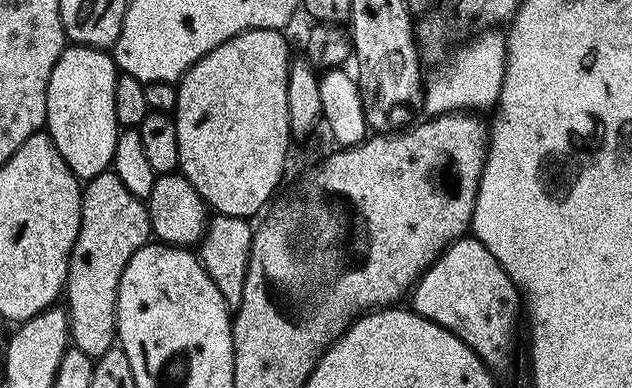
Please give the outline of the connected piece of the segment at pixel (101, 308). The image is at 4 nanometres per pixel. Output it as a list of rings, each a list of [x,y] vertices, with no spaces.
[[[114,171],[101,172],[84,185],[81,193],[81,225],[71,250],[63,293],[69,313],[72,347],[94,358],[114,348],[117,340],[119,282],[127,262],[131,262],[133,255],[150,240],[146,201],[127,190]]]

